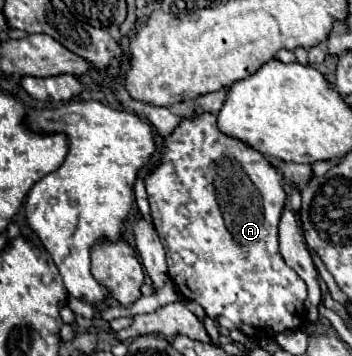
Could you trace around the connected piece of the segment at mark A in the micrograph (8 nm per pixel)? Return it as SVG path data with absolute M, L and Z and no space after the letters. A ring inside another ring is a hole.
M200 113L200 115L184 117L178 123L178 127L168 135L166 145L162 149L162 163L144 179L144 183L146 183L148 201L150 201L150 209L152 209L152 221L154 221L154 227L156 227L160 239L164 243L164 249L166 249L168 275L176 283L182 297L200 303L204 307L206 315L216 319L222 327L240 329L248 337L274 337L280 331L298 329L304 323L306 283L298 277L296 271L292 271L284 263L284 259L282 259L282 255L278 251L278 221L280 221L280 213L284 209L286 193L284 193L284 187L282 187L282 171L278 171L276 163L268 161L262 153L252 149L248 143L244 143L244 141L240 141L236 137L224 135L216 125L216 115L214 113Z

